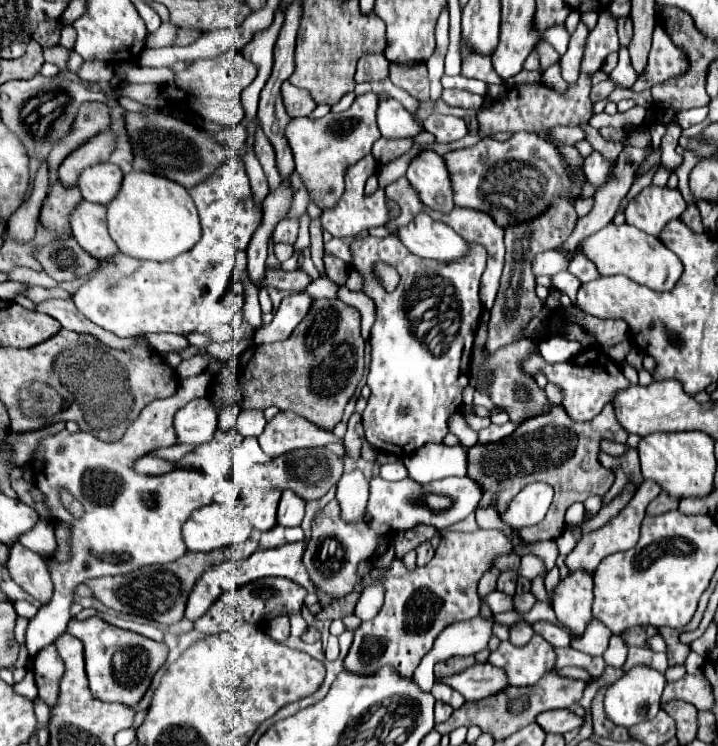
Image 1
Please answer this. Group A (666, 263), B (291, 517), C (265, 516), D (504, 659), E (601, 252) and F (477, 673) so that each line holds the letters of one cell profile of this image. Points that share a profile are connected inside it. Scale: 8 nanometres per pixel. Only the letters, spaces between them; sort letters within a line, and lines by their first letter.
A E
B
C
D
F

